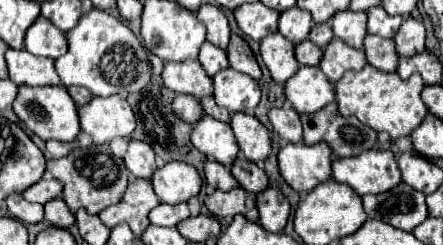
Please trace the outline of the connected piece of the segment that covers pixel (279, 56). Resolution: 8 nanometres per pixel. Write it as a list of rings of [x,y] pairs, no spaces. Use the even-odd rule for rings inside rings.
[[[281,33],[267,35],[261,41],[261,59],[277,83],[285,83],[299,69],[293,55],[293,45]]]

